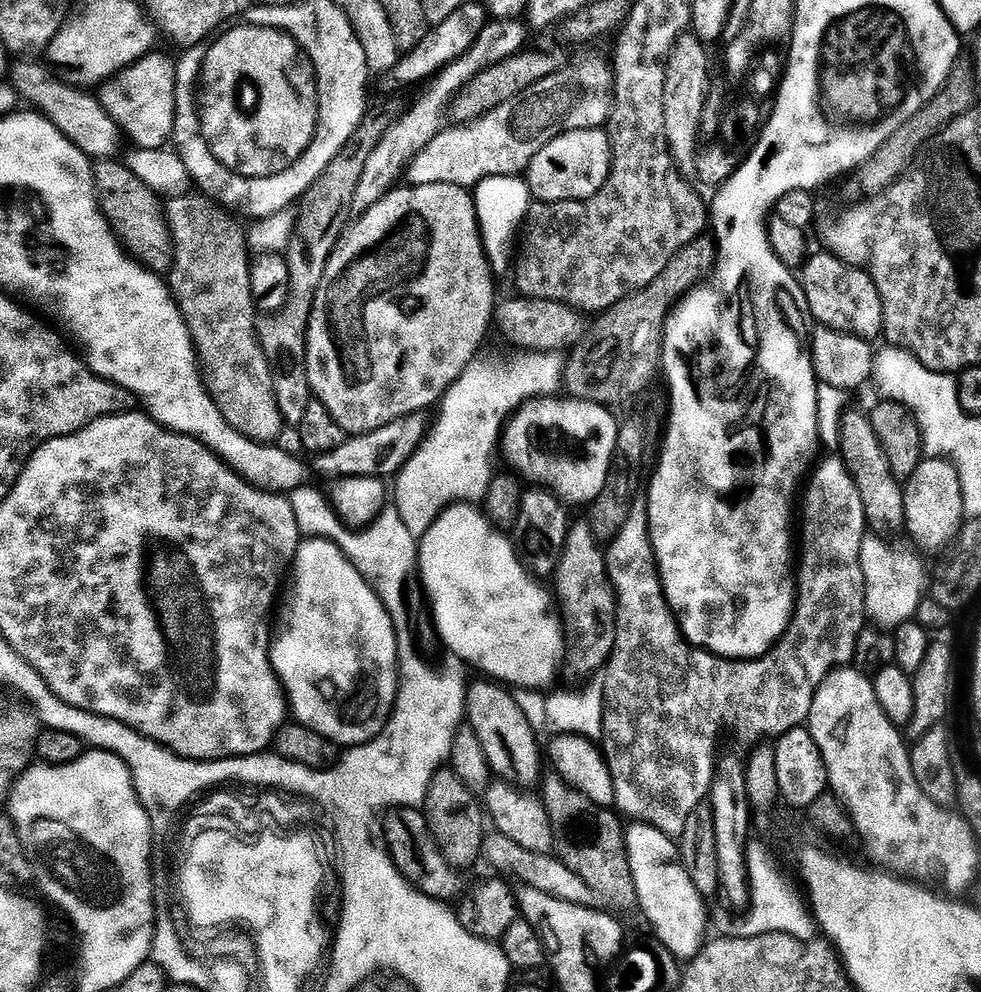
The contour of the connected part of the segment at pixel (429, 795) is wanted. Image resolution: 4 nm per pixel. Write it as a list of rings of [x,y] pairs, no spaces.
[[[440,768],[433,771],[428,780],[422,811],[424,821],[427,822],[428,832],[441,847],[441,852],[447,858],[452,868],[465,870],[481,857],[484,848],[482,840],[482,824],[484,820],[479,811],[468,812],[472,802],[472,794],[460,780],[457,773],[449,768]]]

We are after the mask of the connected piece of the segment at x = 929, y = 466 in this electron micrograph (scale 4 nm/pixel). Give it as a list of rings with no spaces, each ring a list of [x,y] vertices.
[[[947,458],[921,459],[917,468],[910,474],[903,485],[904,514],[903,523],[908,523],[908,532],[920,544],[929,544],[932,548],[940,547],[946,540],[957,537],[962,525],[964,501],[960,487],[960,476],[956,473],[956,466]]]

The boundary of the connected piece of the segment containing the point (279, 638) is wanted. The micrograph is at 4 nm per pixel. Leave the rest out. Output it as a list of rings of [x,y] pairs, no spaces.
[[[304,538],[292,560],[288,597],[280,608],[280,621],[268,648],[268,660],[288,695],[291,718],[297,725],[316,733],[329,745],[353,746],[370,739],[368,727],[376,712],[376,639],[386,621],[385,608],[373,585],[364,579],[338,545],[327,539]]]

